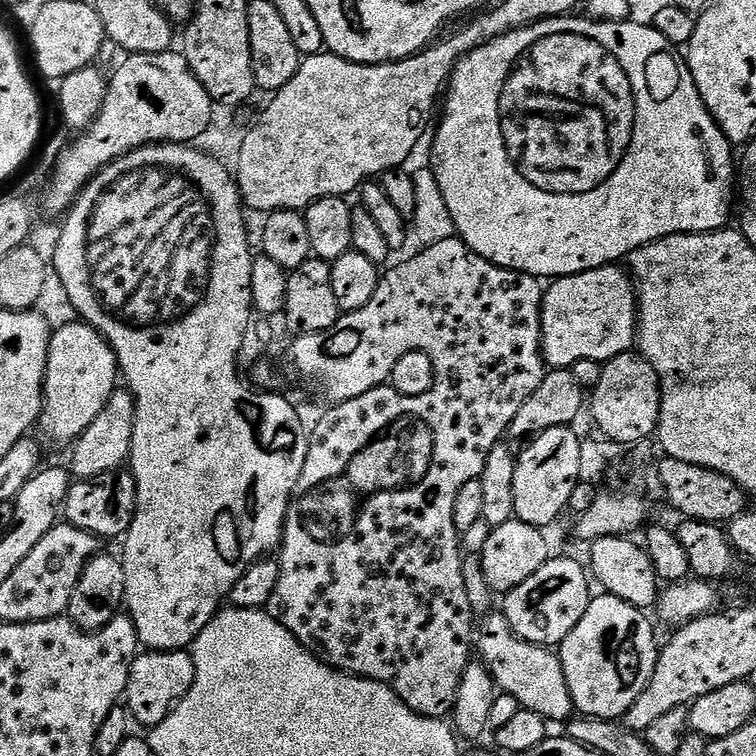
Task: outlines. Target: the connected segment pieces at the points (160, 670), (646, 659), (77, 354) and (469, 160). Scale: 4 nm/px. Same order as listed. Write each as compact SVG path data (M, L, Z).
M152 650L147 654L137 655L132 661L132 672L128 676L126 689L126 707L137 725L155 726L162 723L174 705L188 695L196 683L196 662L191 655L187 656L188 654L184 650Z
M600 594L597 600L596 597L589 599L586 614L582 614L578 626L574 626L572 633L558 648L560 665L564 668L568 692L572 695L577 713L597 720L615 721L617 718L627 717L634 702L644 693L652 680L658 655L656 632L644 616L647 615L641 609L627 604L625 600L619 600L616 596Z
M65 322L53 331L50 350L48 351L48 365L44 379L44 407L40 413L38 428L58 443L75 442L80 435L89 428L102 414L106 402L118 388L118 365L114 350L108 341L96 329L83 322Z
M569 14L566 16L555 16L552 20L539 20L537 24L527 24L524 28L519 28L513 32L507 32L501 36L495 36L494 39L486 42L482 46L467 52L466 55L458 61L456 68L446 85L446 95L442 100L442 112L444 108L444 117L435 125L436 137L432 140L432 161L430 167L434 178L438 182L438 190L442 190L442 198L446 198L446 210L450 210L450 218L456 227L456 236L467 248L474 254L486 258L494 266L499 268L508 268L512 272L525 272L528 276L537 278L559 278L561 276L573 276L582 274L586 270L601 268L607 264L616 264L638 251L639 248L645 248L646 245L654 243L655 240L661 240L667 236L686 236L689 234L703 234L705 232L719 232L727 229L728 215L732 212L732 200L734 204L734 185L738 180L738 164L732 160L734 146L722 134L722 130L716 125L716 120L710 114L710 110L702 102L698 94L698 86L688 69L688 61L683 55L676 56L677 49L658 30L651 26L636 25L631 22L615 24L605 20L593 20L585 18L580 14Z

